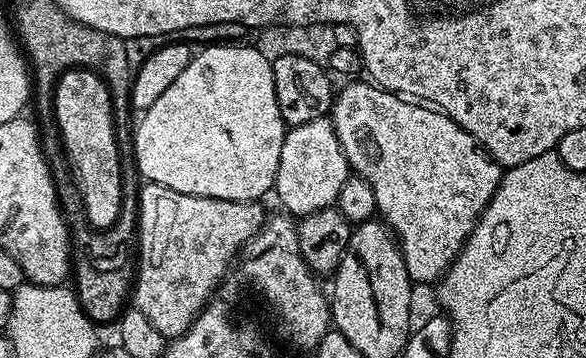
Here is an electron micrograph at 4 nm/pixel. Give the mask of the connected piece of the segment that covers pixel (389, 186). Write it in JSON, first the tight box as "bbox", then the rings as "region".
{"bbox":[329,80,504,283],"region":[[[354,80],[351,86],[346,86],[343,90],[339,89],[334,95],[334,103],[330,108],[329,120],[334,125],[336,132],[336,140],[340,140],[340,148],[344,152],[344,156],[348,160],[351,171],[357,177],[368,180],[368,184],[372,184],[372,192],[376,192],[376,204],[378,205],[378,214],[381,221],[390,227],[397,243],[402,247],[402,255],[404,256],[404,268],[408,268],[408,276],[411,283],[418,282],[437,283],[445,274],[446,269],[453,264],[454,258],[461,252],[463,244],[466,243],[466,237],[474,230],[474,223],[478,221],[478,217],[484,212],[484,208],[492,200],[492,196],[496,192],[496,188],[500,184],[504,170],[499,166],[464,128],[460,128],[460,124],[456,124],[456,120],[452,120],[448,115],[442,113],[441,110],[430,104],[419,104],[417,101],[411,100],[400,94],[393,94],[390,90],[383,90],[381,86],[373,81],[358,82],[362,80]]]}

